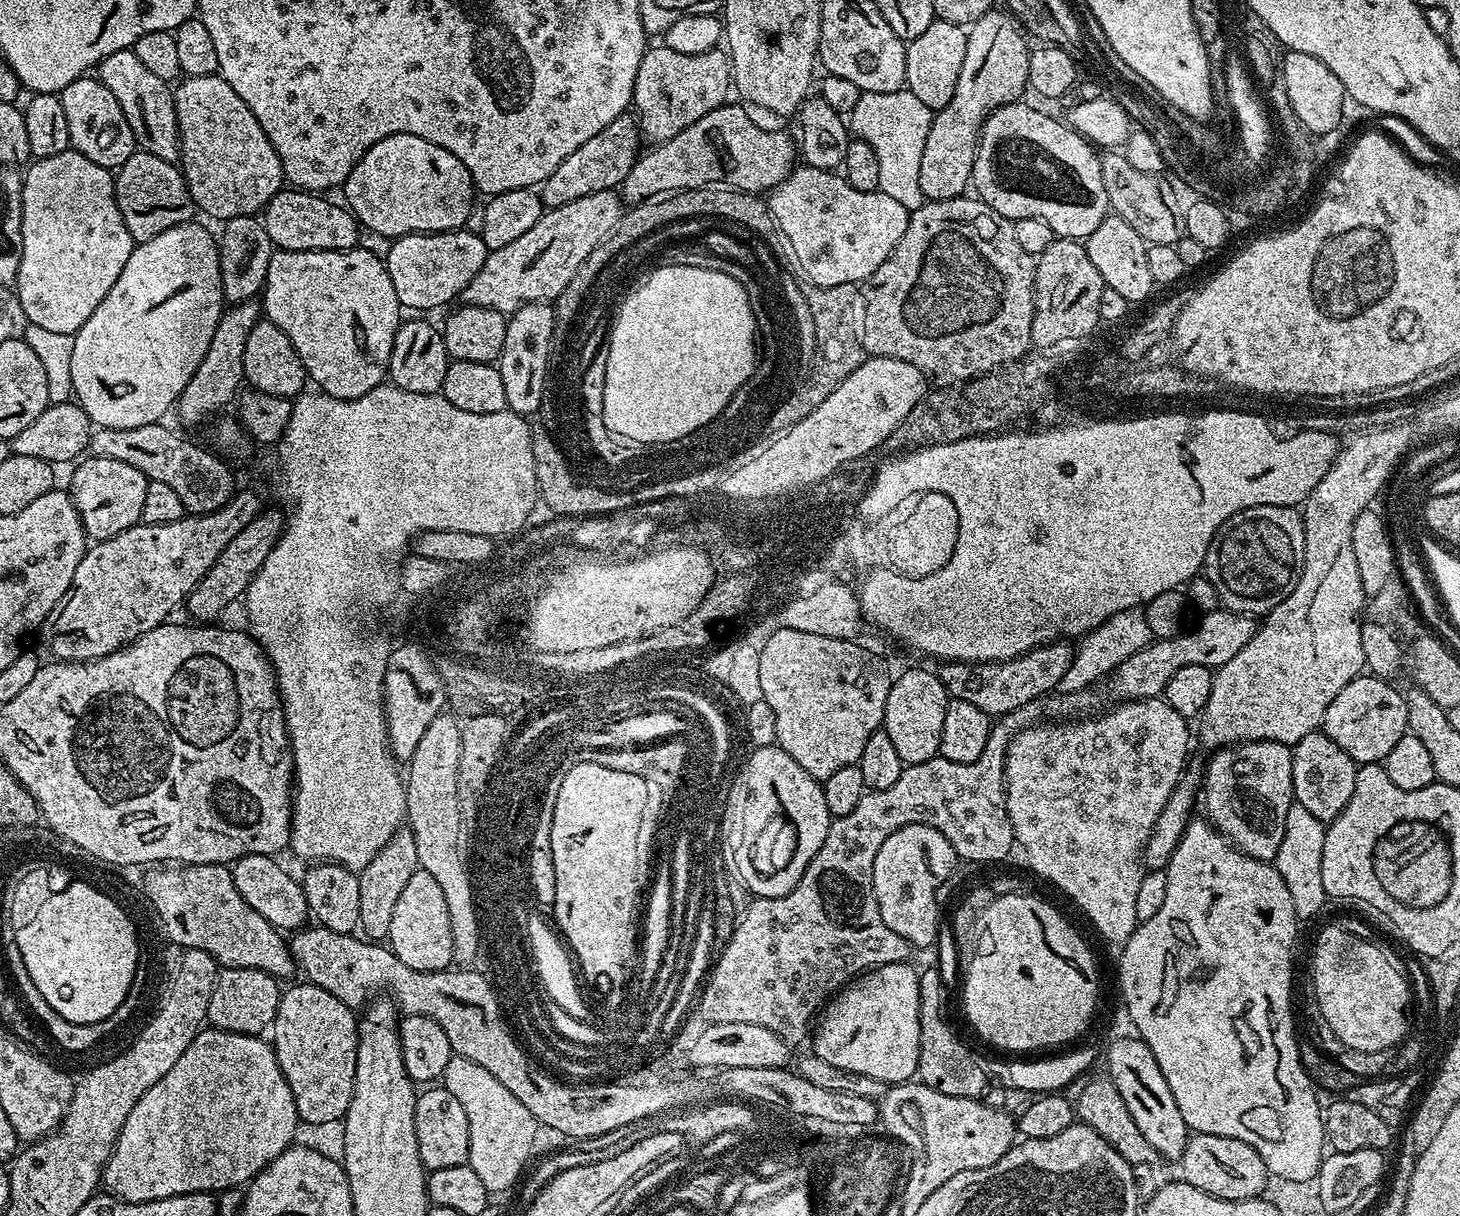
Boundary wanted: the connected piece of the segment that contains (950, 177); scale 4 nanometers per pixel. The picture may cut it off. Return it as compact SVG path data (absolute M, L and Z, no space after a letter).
M993 10L982 14L970 25L967 34L966 59L958 73L954 98L933 115L930 134L926 134L926 150L922 166L918 166L918 186L925 200L949 200L969 191L976 143L988 115L1002 106L1017 103L1028 88L1030 44L1011 12Z

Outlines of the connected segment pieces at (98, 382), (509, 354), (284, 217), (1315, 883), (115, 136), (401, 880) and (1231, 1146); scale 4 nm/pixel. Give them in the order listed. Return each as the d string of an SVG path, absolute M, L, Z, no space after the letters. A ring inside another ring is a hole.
M189 222L186 224L179 224L178 226L170 226L170 230L162 230L162 234L154 234L154 238L149 240L139 241L133 247L129 260L126 262L126 266L122 266L122 274L118 274L118 282L114 282L114 286L110 286L110 294L106 294L106 298L102 298L102 302L98 302L98 310L94 310L94 314L90 314L90 318L86 318L86 322L78 329L73 335L74 350L71 355L71 367L70 375L73 379L73 393L75 399L78 401L81 408L86 410L86 414L92 419L93 425L99 427L114 427L114 428L134 428L138 426L146 426L148 423L159 424L165 419L164 415L173 411L176 399L182 394L182 390L186 390L186 382L190 382L190 378L194 374L194 370L198 370L198 362L202 362L202 354L206 354L206 350L210 347L210 338L214 338L214 326L218 326L220 321L220 313L224 311L226 307L226 301L222 294L222 278L220 277L220 250L218 247L218 240L215 235L212 236L203 228L202 225L196 224L197 222Z
M548 302L523 304L519 310L511 313L506 326L506 342L502 342L498 367L502 374L502 382L506 386L507 411L517 412L522 417L531 417L531 412L539 413L544 398L544 383L550 373L550 357L552 355L552 335L555 328L553 305Z
M285 186L280 189L274 198L264 207L262 219L266 234L270 234L273 249L281 252L345 252L348 248L357 247L356 240L362 233L361 225L355 216L348 211L343 203L335 204L332 200L324 200L323 195L314 192L305 192L298 188Z
M1294 802L1286 814L1286 832L1274 863L1290 893L1293 915L1299 921L1314 917L1328 902L1322 879L1325 830L1325 823L1301 804Z
M95 75L79 76L58 95L70 129L70 145L75 151L90 158L90 162L109 170L119 170L138 150L134 130L130 130L130 122L126 122L122 106L118 106L114 94L110 94L110 90L106 90L106 86L102 86Z
M401 830L393 834L390 842L374 854L374 858L364 868L359 869L360 893L358 894L358 914L360 928L369 941L387 941L390 934L390 922L394 918L394 905L402 895L406 882L414 878L420 868L418 862L418 846L414 834L410 830Z
M1201 1132L1189 1135L1188 1145L1178 1161L1178 1168L1184 1171L1183 1183L1223 1200L1257 1199L1263 1193L1269 1175L1268 1168L1254 1146L1238 1142L1238 1138Z

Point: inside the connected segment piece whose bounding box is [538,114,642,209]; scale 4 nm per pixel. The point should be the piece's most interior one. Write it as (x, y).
(602, 164)

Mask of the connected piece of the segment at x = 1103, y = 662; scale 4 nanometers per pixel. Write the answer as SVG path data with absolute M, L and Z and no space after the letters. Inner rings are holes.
M1131 608L1106 618L1102 626L1079 637L1078 647L1072 654L1070 670L1062 674L1060 688L1066 692L1073 692L1093 687L1097 683L1095 680L1103 681L1109 672L1114 671L1122 662L1126 662L1126 658L1130 658L1138 650L1151 644L1153 639L1150 626L1146 626L1146 618L1140 608Z

